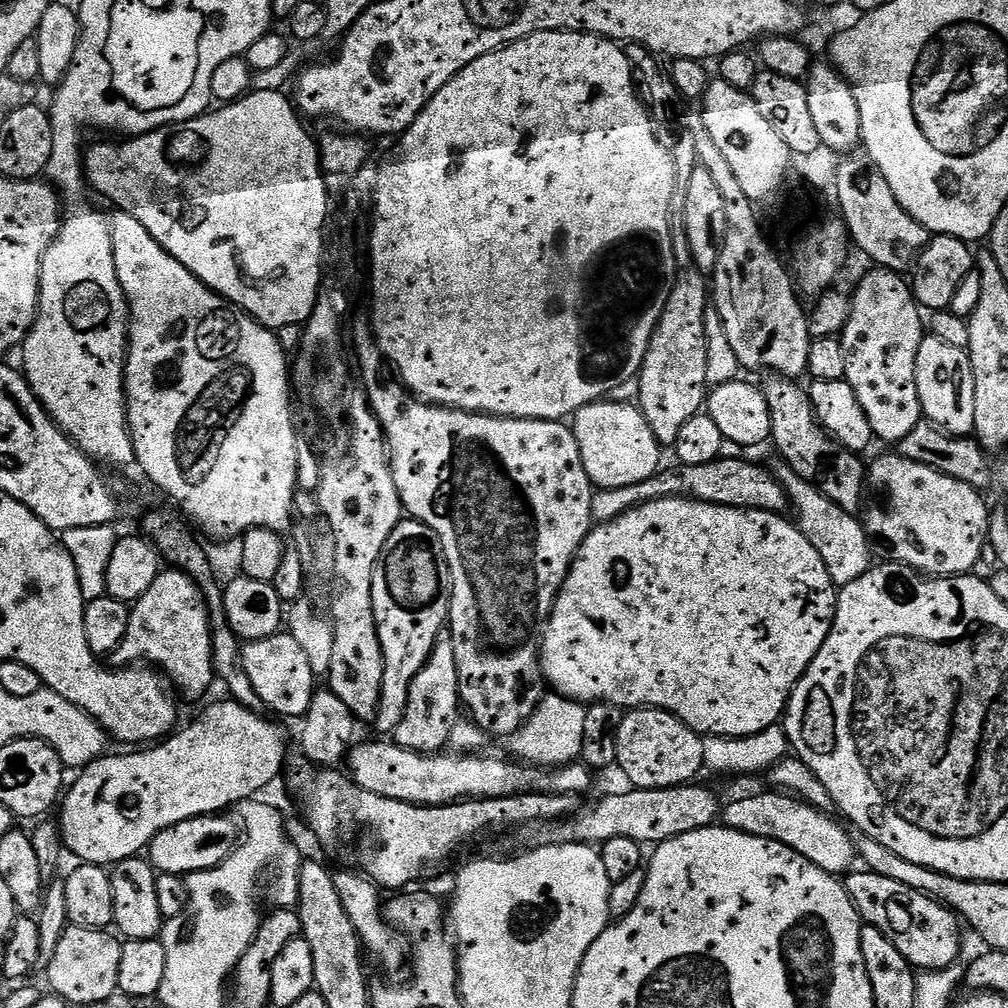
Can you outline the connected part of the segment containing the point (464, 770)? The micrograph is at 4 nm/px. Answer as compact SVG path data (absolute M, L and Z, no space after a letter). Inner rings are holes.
M376 738L370 744L353 743L347 757L347 771L350 778L362 790L370 790L370 794L382 794L382 798L394 798L407 804L454 804L457 800L469 798L498 798L499 796L515 796L522 792L549 792L551 796L579 796L592 788L593 769L587 768L582 762L562 764L547 769L543 766L529 766L524 762L513 762L511 759L499 760L496 756L480 756L484 754L425 754L415 748L400 748L395 742Z

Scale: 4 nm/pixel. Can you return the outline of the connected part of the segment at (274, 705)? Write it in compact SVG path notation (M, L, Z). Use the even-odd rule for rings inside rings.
M284 635L247 641L242 648L242 662L246 666L246 678L250 678L250 686L254 686L265 709L268 707L280 716L303 718L318 684L312 673L312 660L307 650L294 637Z

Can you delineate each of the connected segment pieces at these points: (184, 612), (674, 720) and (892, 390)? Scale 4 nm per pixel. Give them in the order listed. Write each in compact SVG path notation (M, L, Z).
M161 571L154 586L150 586L150 590L146 590L146 594L142 594L142 598L131 605L126 638L122 638L122 642L111 652L110 664L117 670L124 670L141 662L159 670L169 681L172 679L184 691L184 696L188 700L196 700L199 696L206 695L212 680L217 679L216 667L212 661L212 626L208 607L205 606L204 598L200 595L199 586L184 572Z
M637 708L629 711L622 726L618 726L616 764L633 789L678 788L681 784L693 783L702 772L703 745L700 733L687 728L678 717L661 708Z
M879 266L871 270L850 296L852 313L842 331L846 354L844 379L854 386L854 394L858 394L858 402L862 402L866 418L870 418L873 437L896 446L922 422L916 359L918 346L922 346L926 335L926 320L920 317L922 309L901 273Z

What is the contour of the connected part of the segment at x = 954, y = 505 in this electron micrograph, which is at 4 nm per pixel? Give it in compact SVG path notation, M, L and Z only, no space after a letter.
M899 454L892 456L880 456L873 464L870 464L870 484L884 491L884 505L880 508L880 540L888 547L888 552L893 561L898 564L906 564L909 568L915 568L917 572L929 577L939 578L942 576L962 576L973 571L972 568L980 560L980 555L986 552L988 542L988 522L990 519L990 508L984 505L984 500L979 491L971 488L969 484L958 482L954 478L950 478L946 474L942 474L938 470L930 470L930 466L922 466L918 462L910 462L906 458L902 458Z

